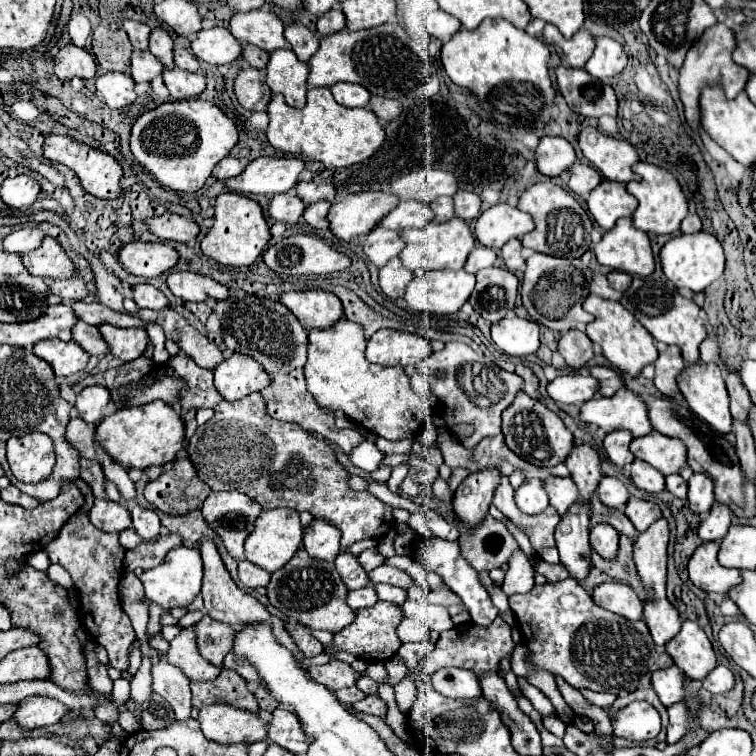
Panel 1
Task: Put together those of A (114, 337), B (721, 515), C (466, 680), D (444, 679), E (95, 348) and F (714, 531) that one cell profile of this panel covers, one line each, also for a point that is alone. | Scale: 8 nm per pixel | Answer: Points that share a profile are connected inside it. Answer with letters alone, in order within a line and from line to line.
A
B F
C D
E

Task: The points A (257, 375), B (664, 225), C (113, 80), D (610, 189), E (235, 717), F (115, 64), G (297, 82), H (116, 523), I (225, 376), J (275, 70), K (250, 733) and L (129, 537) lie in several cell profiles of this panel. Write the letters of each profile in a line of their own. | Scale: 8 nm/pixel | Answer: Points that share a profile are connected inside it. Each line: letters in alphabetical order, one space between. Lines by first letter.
A I
B
C
D
E K
F
G J
H
L

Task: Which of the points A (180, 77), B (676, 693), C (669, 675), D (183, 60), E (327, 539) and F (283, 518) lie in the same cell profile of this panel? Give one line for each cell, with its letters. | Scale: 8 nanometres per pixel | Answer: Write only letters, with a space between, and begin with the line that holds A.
A
B C
D
E
F

